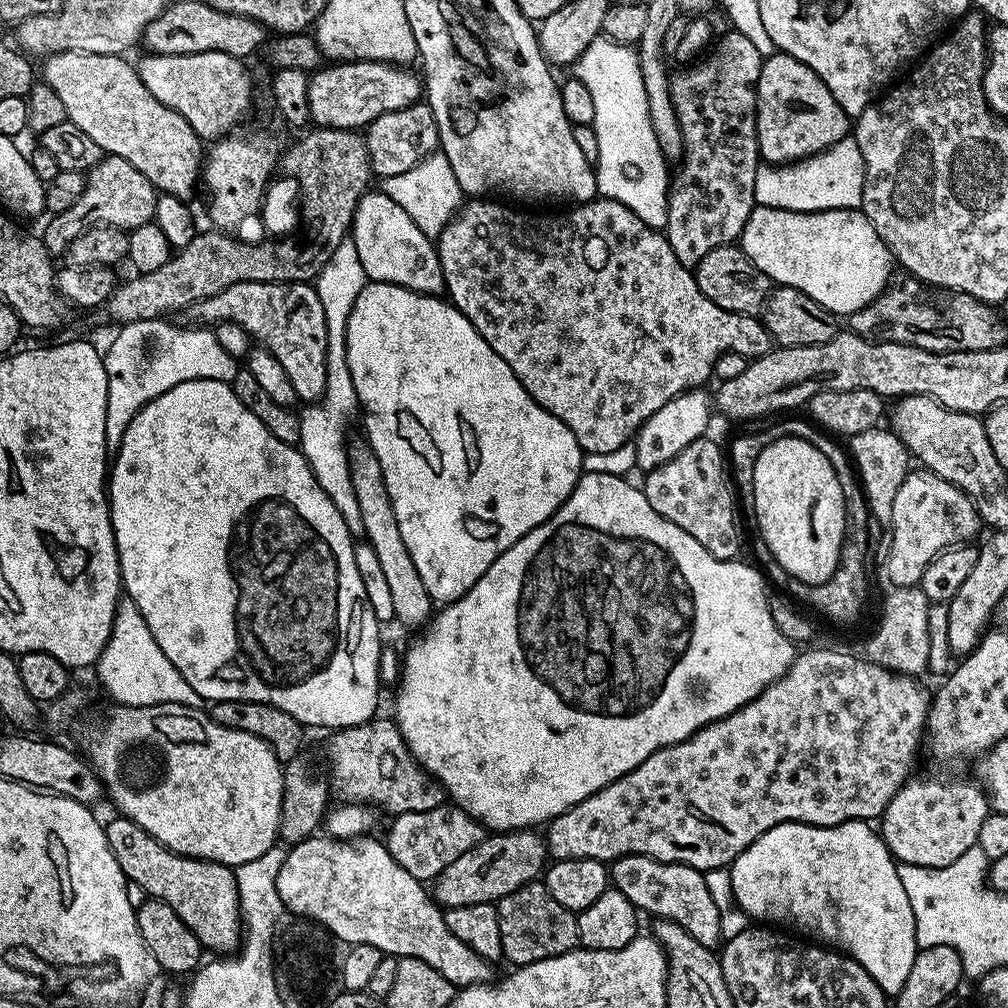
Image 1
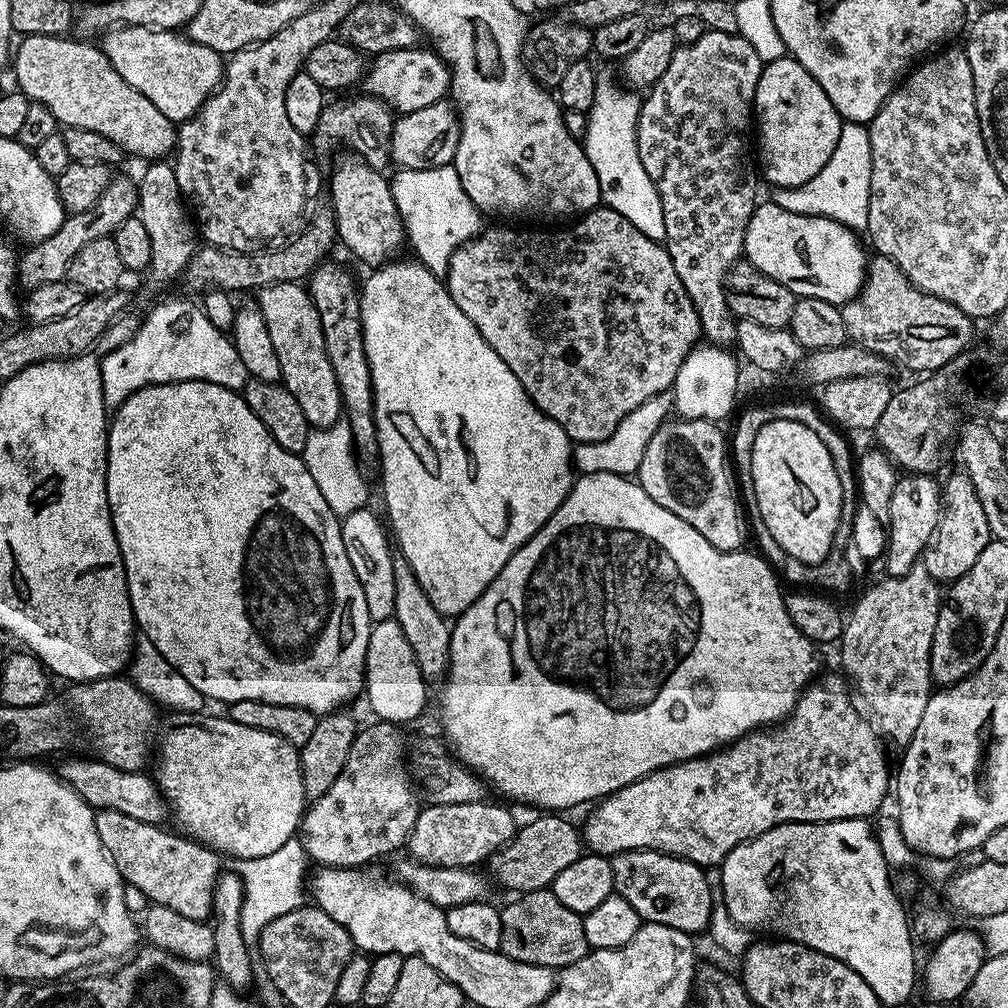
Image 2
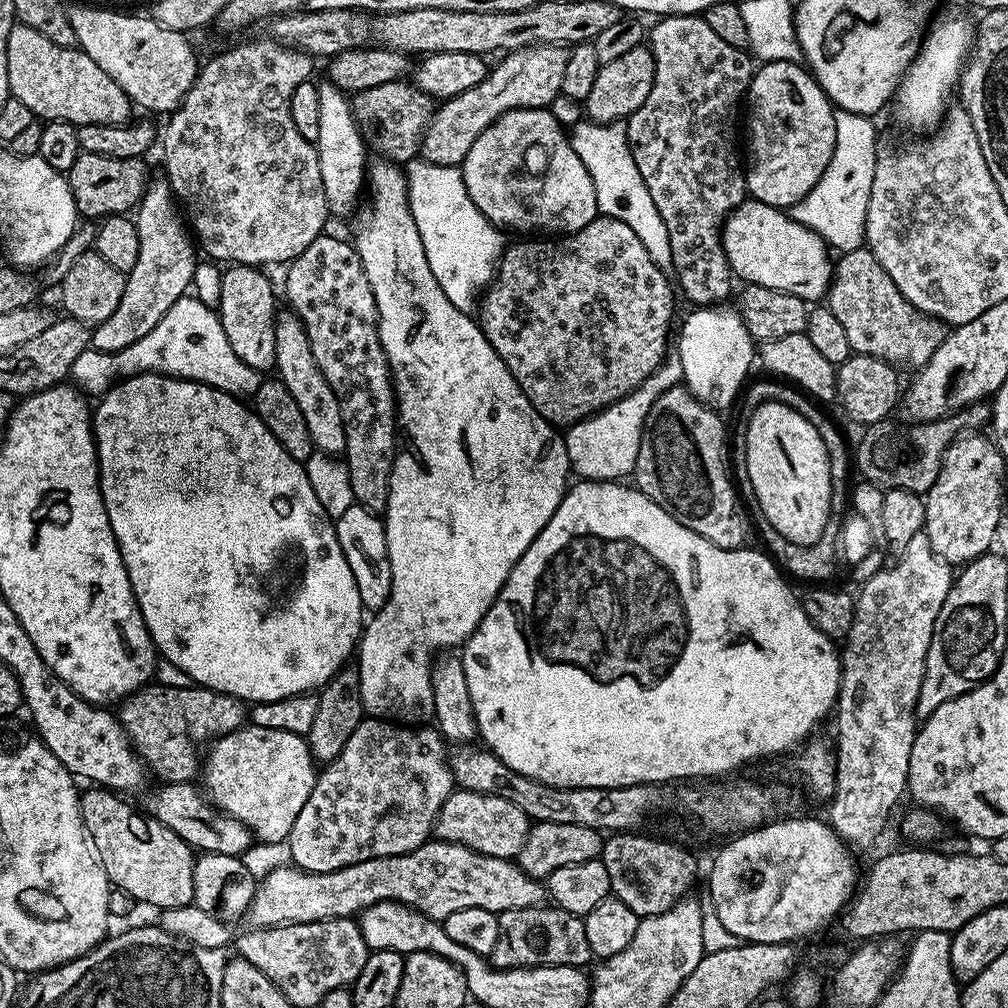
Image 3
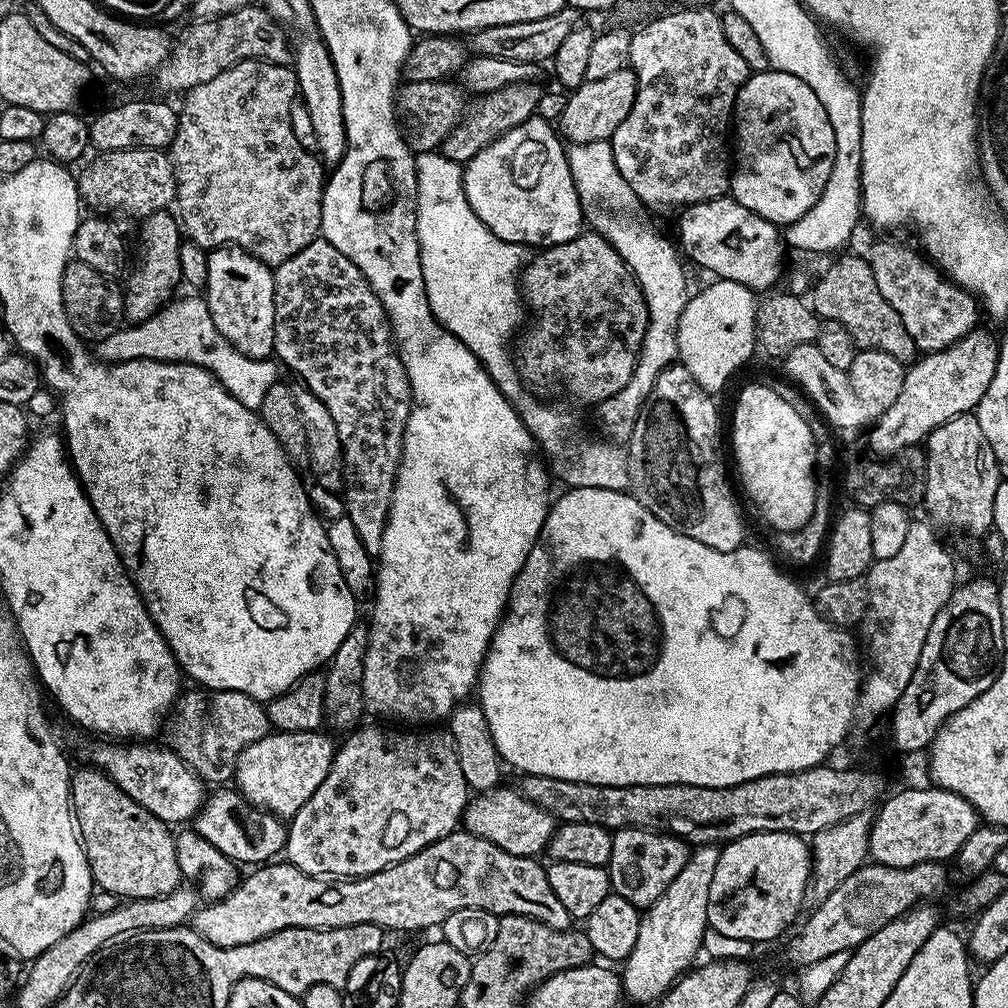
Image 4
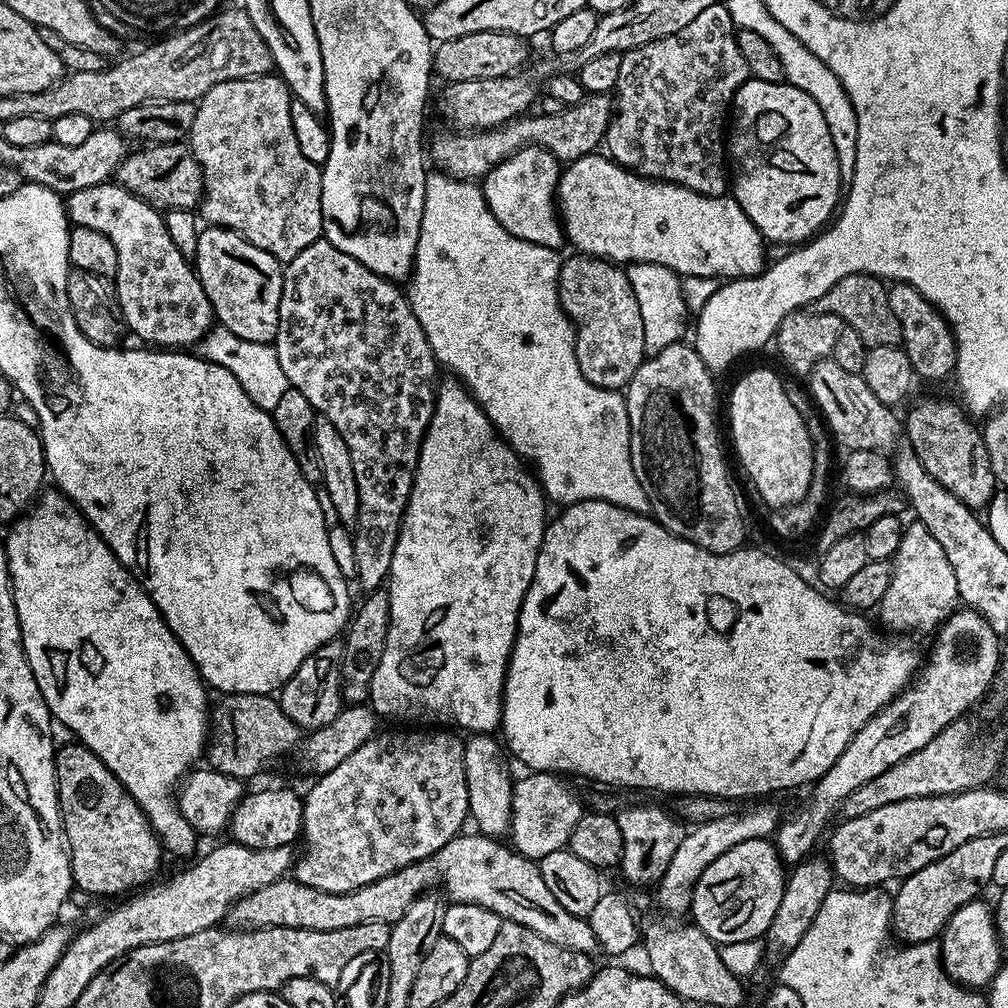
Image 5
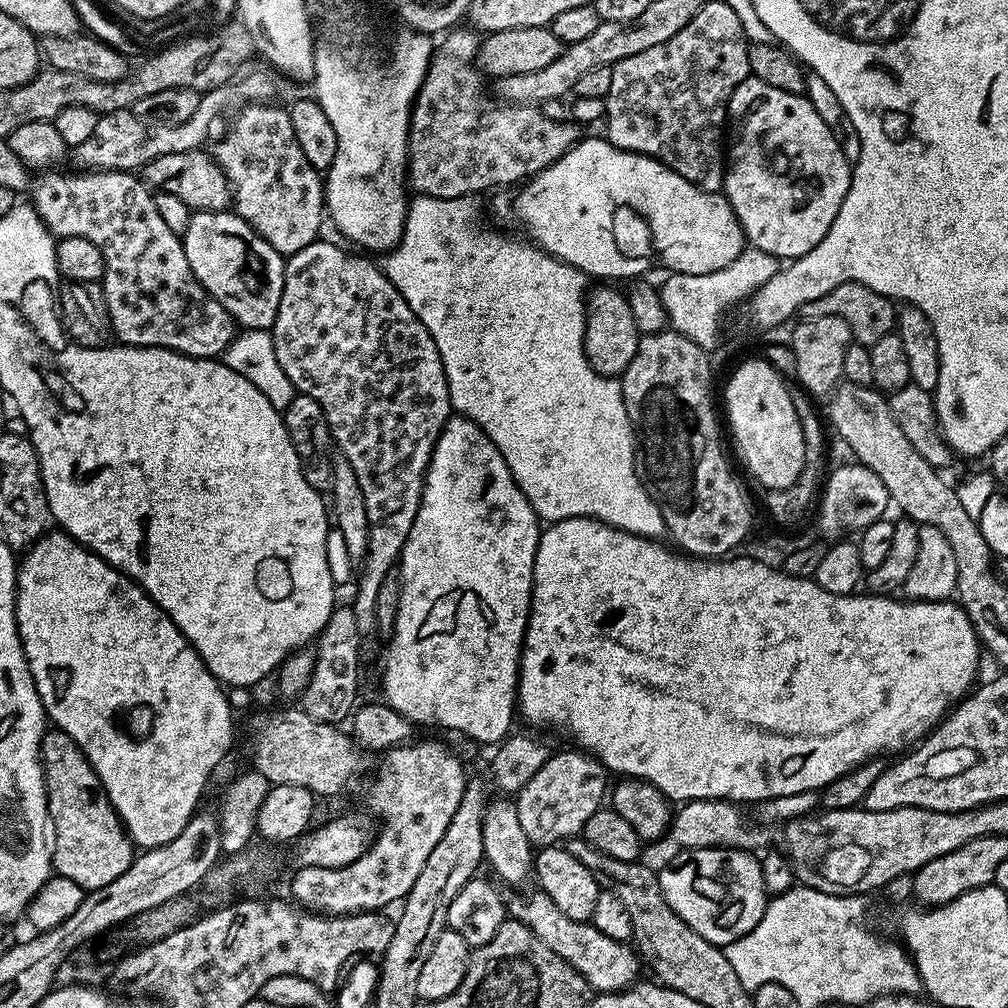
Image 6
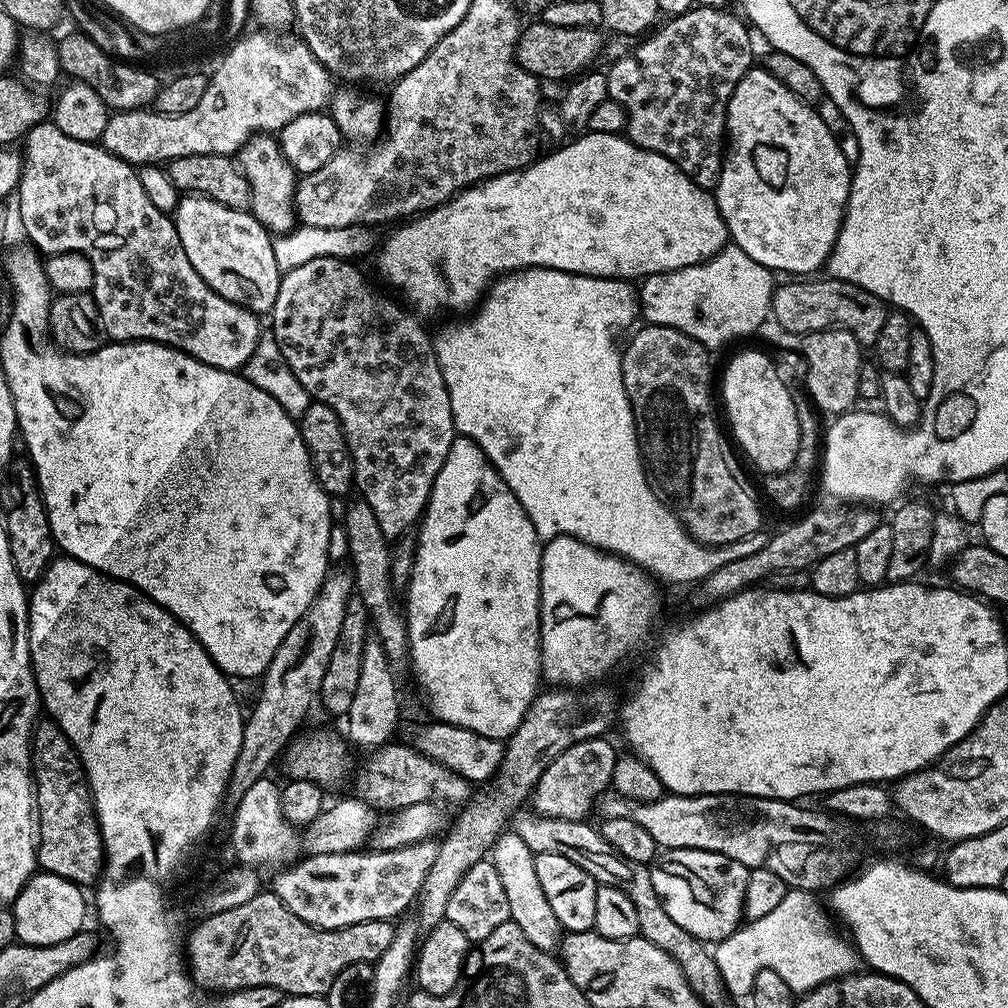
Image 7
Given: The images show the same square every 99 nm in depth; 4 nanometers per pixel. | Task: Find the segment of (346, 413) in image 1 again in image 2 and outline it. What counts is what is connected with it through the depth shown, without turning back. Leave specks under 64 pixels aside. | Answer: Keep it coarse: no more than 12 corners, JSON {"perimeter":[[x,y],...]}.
{"perimeter":[[348,423],[309,431],[302,459],[343,518],[369,503]]}

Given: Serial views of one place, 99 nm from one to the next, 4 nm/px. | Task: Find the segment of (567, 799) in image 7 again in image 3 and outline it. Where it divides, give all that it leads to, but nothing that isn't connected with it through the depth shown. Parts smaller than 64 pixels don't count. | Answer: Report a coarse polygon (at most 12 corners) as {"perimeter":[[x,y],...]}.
{"perimeter":[[453,790],[434,836],[510,860],[527,814],[494,794]]}

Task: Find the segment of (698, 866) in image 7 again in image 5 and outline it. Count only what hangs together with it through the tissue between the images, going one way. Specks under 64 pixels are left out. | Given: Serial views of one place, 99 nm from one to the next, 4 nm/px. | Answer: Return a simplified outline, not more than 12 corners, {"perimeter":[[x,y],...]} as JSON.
{"perimeter":[[771,839],[714,858],[728,892],[693,891],[690,916],[717,946],[760,940],[786,868]]}

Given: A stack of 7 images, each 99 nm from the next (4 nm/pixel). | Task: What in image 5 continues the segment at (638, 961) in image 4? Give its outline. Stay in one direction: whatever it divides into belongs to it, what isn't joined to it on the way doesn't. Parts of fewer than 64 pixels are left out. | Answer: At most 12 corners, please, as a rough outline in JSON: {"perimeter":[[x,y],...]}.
{"perimeter":[[774,804],[685,831],[655,889],[669,917],[692,906],[714,858],[766,840],[782,820]]}

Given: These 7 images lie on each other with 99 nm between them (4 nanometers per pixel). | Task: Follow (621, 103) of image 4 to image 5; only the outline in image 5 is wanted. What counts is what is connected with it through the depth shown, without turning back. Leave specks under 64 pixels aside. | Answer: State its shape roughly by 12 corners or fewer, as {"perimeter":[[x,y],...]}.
{"perimeter":[[608,94],[553,116],[430,136],[430,160],[479,181],[519,148],[561,162],[595,153],[614,119]]}

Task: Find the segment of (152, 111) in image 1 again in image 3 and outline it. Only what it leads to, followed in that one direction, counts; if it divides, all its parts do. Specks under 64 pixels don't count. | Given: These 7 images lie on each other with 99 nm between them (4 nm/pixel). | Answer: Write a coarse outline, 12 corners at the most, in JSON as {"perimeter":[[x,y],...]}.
{"perimeter":[[16,22],[8,91],[33,117],[122,124],[128,95],[79,47]]}

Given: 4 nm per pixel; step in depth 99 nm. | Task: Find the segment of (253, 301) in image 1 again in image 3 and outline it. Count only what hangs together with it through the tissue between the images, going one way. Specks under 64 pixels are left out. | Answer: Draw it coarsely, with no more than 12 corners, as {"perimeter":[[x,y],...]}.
{"perimeter":[[276,313],[278,379],[320,454],[346,446],[340,399],[302,322]]}

